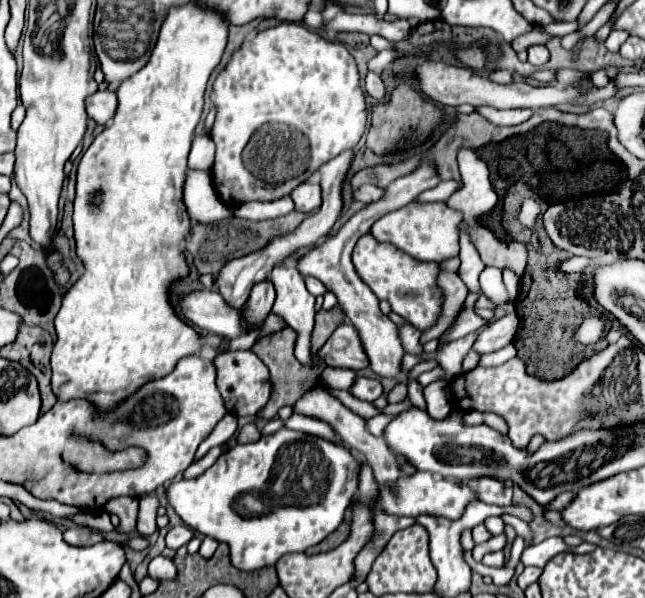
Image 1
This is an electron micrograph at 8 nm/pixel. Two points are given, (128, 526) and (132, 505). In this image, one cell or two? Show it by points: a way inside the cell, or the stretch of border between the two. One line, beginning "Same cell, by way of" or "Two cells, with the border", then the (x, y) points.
Same cell, by way of (132, 516)

